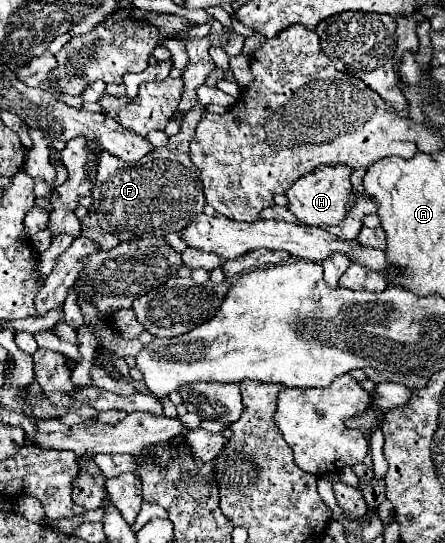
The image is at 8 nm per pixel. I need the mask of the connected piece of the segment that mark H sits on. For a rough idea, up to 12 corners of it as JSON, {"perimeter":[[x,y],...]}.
{"perimeter":[[322,165],[286,191],[298,221],[344,219],[352,169]]}

